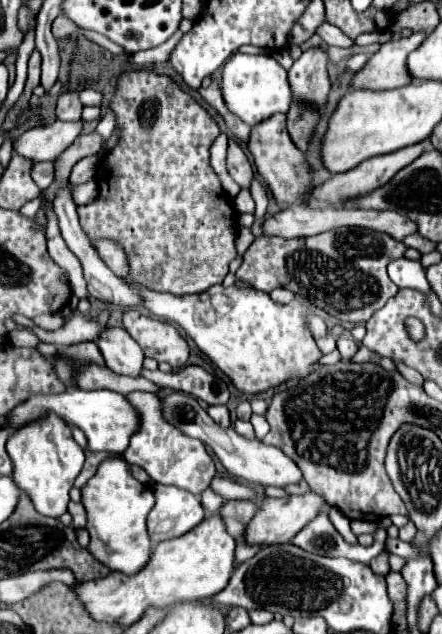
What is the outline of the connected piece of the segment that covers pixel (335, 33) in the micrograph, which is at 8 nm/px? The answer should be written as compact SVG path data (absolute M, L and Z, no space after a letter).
M323 24L319 26L319 32L317 32L329 46L339 46L339 48L349 48L353 46L353 40L349 36L345 36L339 28L335 28L333 24Z

